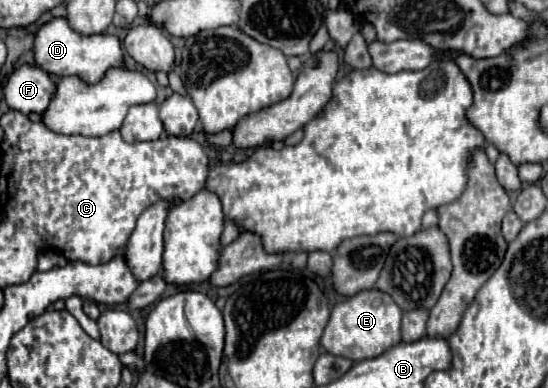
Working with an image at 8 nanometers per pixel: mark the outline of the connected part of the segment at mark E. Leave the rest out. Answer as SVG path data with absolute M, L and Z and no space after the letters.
M379 289L359 291L333 307L331 319L321 337L321 347L331 355L343 355L353 361L377 357L401 341L401 317L403 311L391 301L391 297L387 297L387 293Z

